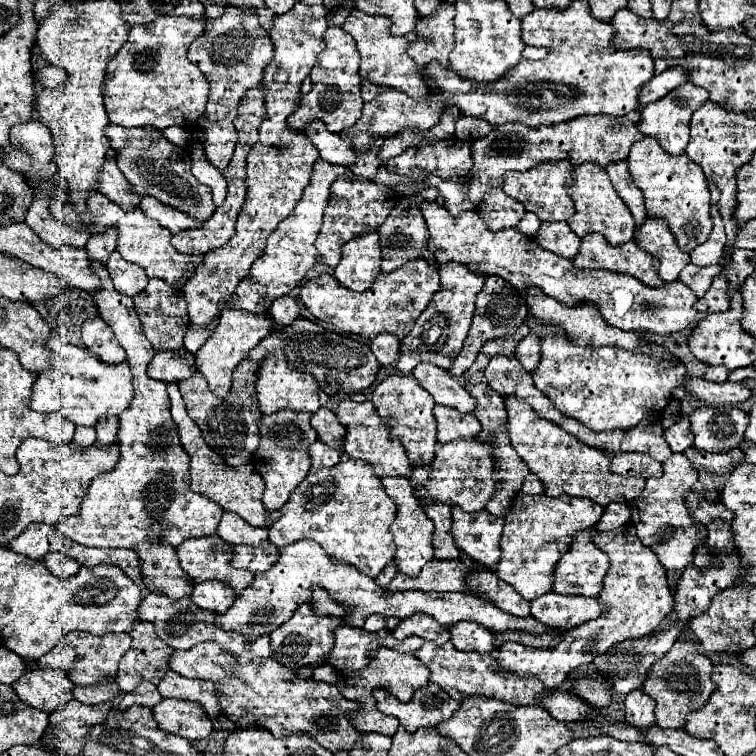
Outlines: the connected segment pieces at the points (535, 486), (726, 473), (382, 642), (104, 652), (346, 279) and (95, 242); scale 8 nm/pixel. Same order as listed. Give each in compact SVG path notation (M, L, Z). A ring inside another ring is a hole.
M529 474L529 476L525 478L521 490L523 490L525 494L543 494L543 484L541 484L537 478L533 478L533 474Z
M691 446L691 448L685 450L685 456L691 460L691 464L699 472L699 478L696 482L698 486L692 488L692 490L709 496L711 500L717 498L717 494L723 490L725 482L729 480L731 472L733 472L733 468L737 468L743 462L743 452L737 450L737 448L729 450L729 452L713 454L713 452L697 450L697 448ZM705 482L713 484L713 488L705 488Z
M345 628L335 630L335 646L331 652L331 666L337 670L361 670L365 668L379 648L391 648L397 652L413 654L421 648L423 640L411 636L411 640L395 640L389 630L365 632L363 628Z
M71 632L67 638L63 638L55 648L51 648L45 656L37 660L37 668L47 670L47 668L59 668L65 670L73 684L79 686L89 686L93 682L107 680L117 674L117 664L121 656L129 650L131 646L131 636L129 634L105 634L105 636L95 636L89 632Z
M365 234L357 240L351 240L343 248L343 258L335 268L335 278L341 286L353 292L365 292L377 274L381 264L381 250L379 250L379 236Z
M107 228L99 234L93 234L89 240L87 240L87 256L91 260L97 260L97 262L107 262L109 260L109 254L115 250L115 244L117 244L117 230L115 228Z

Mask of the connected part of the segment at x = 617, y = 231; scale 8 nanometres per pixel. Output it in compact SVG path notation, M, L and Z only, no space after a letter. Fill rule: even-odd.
M585 162L581 166L573 168L573 184L569 186L569 196L575 204L575 214L567 220L569 228L583 238L589 232L603 234L609 244L621 246L629 240L633 240L633 216L629 216L629 208L625 208L625 202L617 196L615 188L609 184L609 176L605 168L597 168L593 162Z

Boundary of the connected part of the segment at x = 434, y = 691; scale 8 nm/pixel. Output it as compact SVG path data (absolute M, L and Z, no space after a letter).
M437 684L419 688L409 702L401 702L381 688L373 690L373 696L377 700L377 708L387 716L395 716L409 732L415 732L423 726L437 726L439 722L453 716L461 706L459 702L449 698Z

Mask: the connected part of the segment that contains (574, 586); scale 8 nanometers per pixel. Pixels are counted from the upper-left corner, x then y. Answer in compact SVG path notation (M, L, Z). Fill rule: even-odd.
M591 528L589 532L577 532L577 540L573 540L573 548L569 552L565 552L565 556L561 556L561 564L557 564L557 572L555 572L555 582L553 582L553 592L557 594L573 594L573 596L599 596L601 588L603 588L603 578L607 572L607 556L605 552L601 552L595 544L593 544L593 532L597 532L595 528Z

